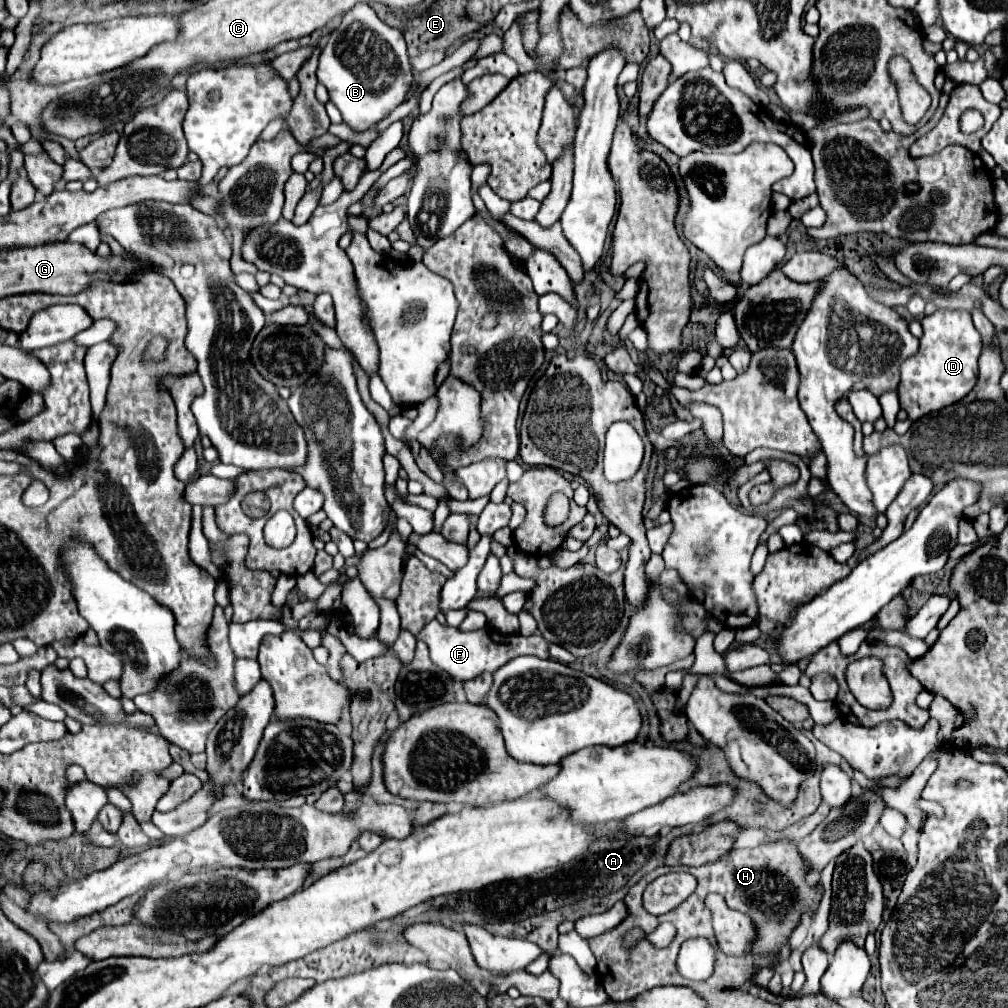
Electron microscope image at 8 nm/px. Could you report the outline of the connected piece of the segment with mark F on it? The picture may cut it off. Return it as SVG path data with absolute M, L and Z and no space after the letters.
M438 620L426 624L426 628L418 634L420 640L428 644L430 660L442 668L454 682L468 682L480 676L482 672L496 672L502 664L510 662L516 656L532 654L538 658L548 658L548 642L540 634L522 636L522 634L502 634L492 628L482 628L474 632L460 632L452 626L442 626Z

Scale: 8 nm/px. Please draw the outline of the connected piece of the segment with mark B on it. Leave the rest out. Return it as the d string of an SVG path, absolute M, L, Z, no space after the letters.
M358 4L342 18L340 26L336 30L332 30L328 44L324 46L324 50L320 54L320 64L318 64L316 76L318 76L318 82L328 88L330 100L340 110L344 122L350 124L354 130L368 130L380 118L388 116L390 110L394 110L404 100L404 94L410 88L412 74L410 74L410 62L408 62L408 54L406 54L406 42L404 42L400 30L386 26L376 16L372 6Z

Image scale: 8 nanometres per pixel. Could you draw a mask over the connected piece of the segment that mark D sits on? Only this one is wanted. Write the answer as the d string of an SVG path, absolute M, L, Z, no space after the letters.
M936 310L924 316L920 324L924 328L920 350L902 364L902 380L898 386L900 406L908 412L910 420L918 420L928 412L942 410L962 400L976 384L976 360L982 348L982 336L966 310Z

